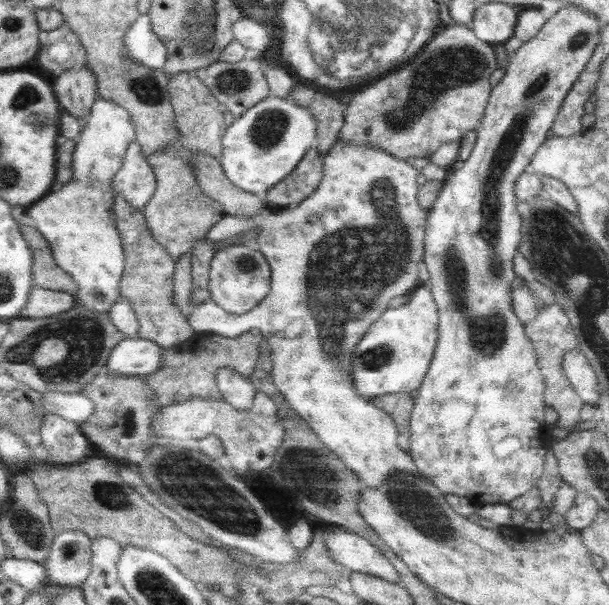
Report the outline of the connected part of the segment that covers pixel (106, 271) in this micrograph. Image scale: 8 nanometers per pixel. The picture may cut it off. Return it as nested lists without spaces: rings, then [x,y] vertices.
[[[98,96],[92,105],[90,114],[83,121],[84,127],[75,144],[71,156],[71,177],[63,187],[56,192],[48,192],[40,200],[31,205],[28,215],[34,220],[34,228],[46,239],[54,262],[66,271],[78,285],[74,295],[75,306],[83,306],[96,312],[108,312],[121,296],[120,282],[125,268],[125,256],[114,221],[116,216],[112,213],[115,190],[112,179],[121,170],[123,158],[128,145],[135,141],[135,126],[132,124],[130,113],[110,99]]]

